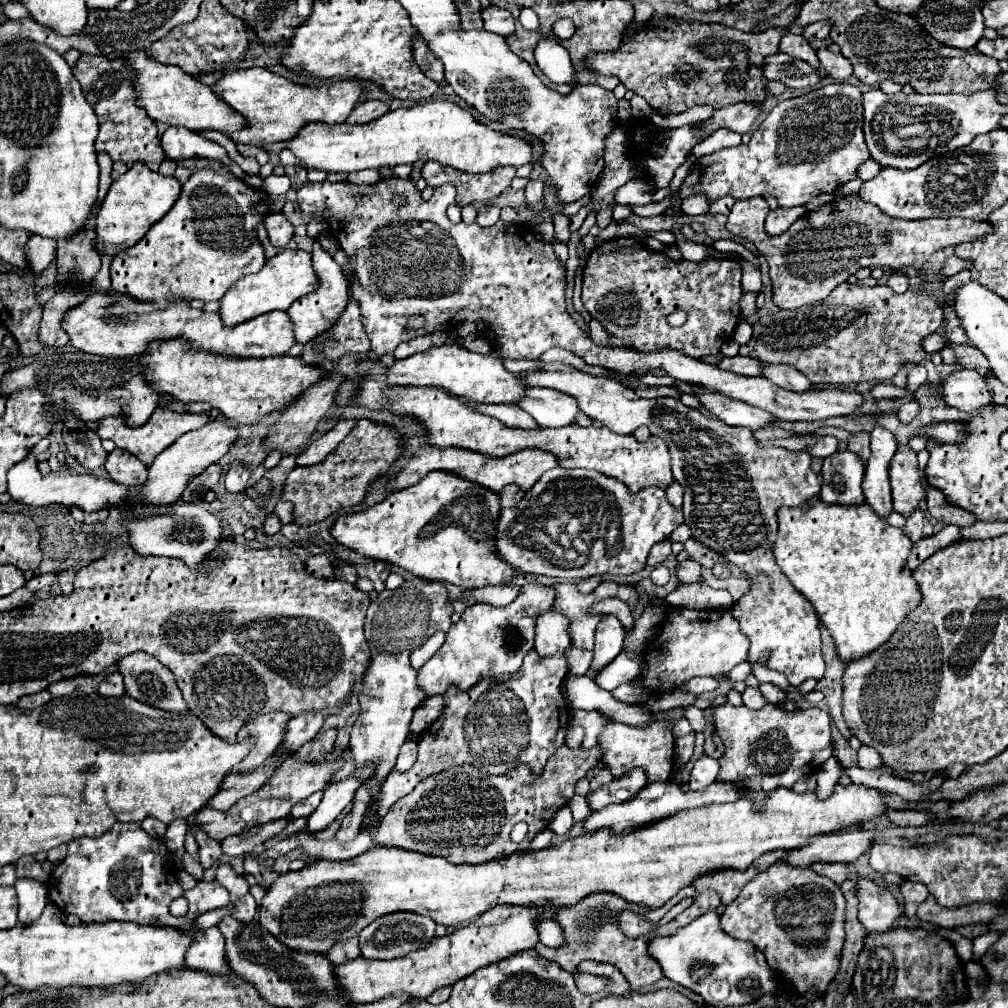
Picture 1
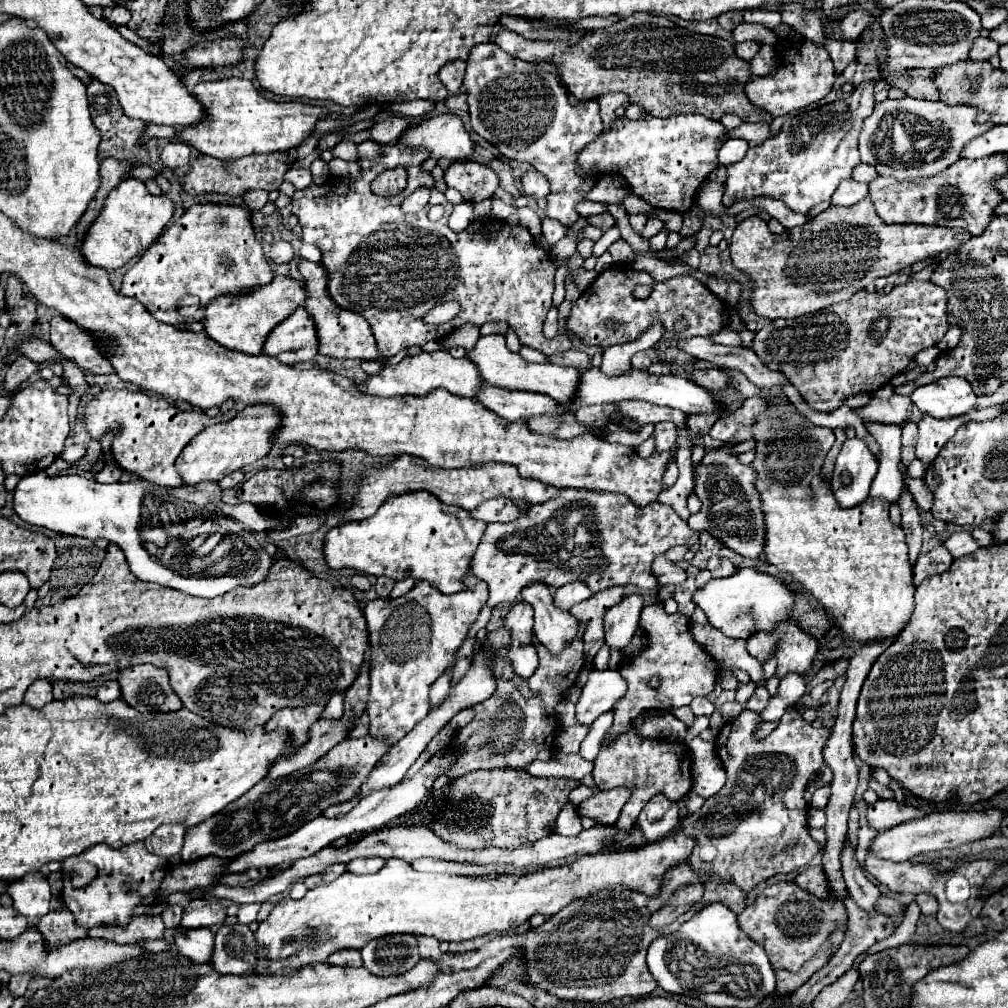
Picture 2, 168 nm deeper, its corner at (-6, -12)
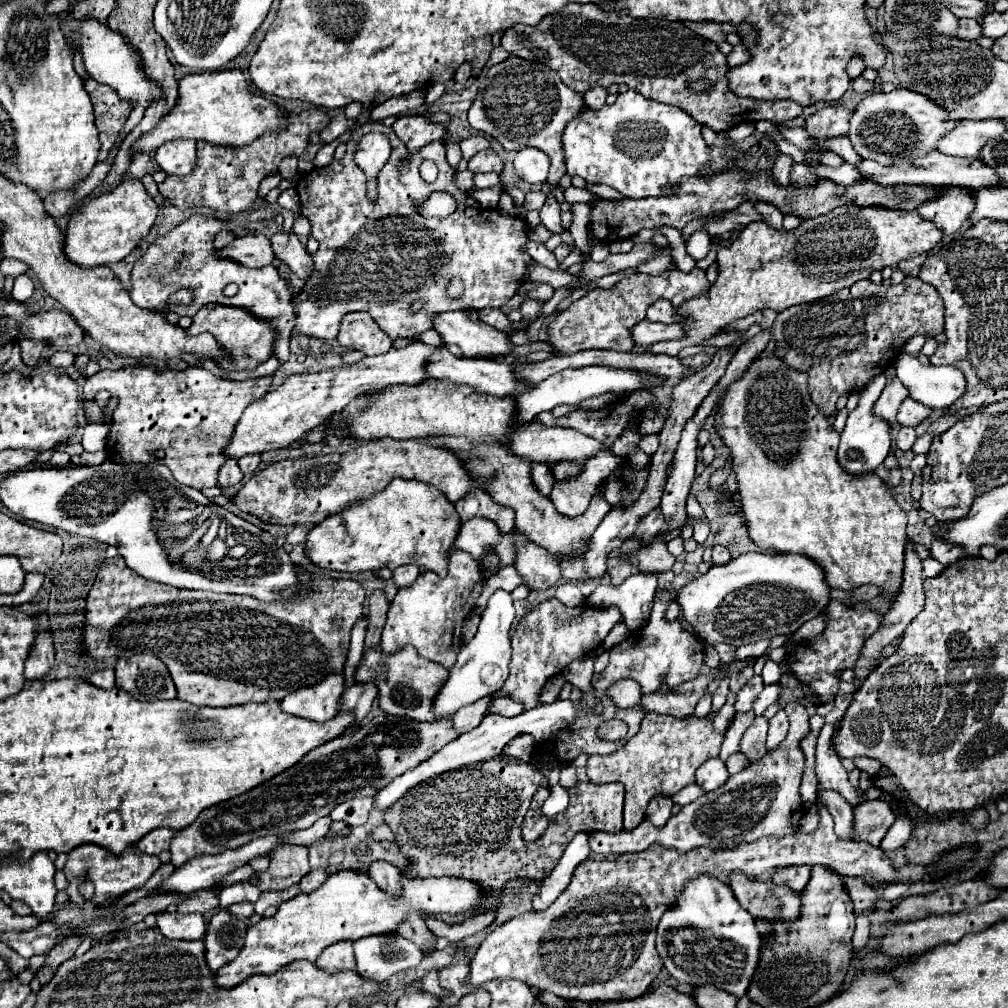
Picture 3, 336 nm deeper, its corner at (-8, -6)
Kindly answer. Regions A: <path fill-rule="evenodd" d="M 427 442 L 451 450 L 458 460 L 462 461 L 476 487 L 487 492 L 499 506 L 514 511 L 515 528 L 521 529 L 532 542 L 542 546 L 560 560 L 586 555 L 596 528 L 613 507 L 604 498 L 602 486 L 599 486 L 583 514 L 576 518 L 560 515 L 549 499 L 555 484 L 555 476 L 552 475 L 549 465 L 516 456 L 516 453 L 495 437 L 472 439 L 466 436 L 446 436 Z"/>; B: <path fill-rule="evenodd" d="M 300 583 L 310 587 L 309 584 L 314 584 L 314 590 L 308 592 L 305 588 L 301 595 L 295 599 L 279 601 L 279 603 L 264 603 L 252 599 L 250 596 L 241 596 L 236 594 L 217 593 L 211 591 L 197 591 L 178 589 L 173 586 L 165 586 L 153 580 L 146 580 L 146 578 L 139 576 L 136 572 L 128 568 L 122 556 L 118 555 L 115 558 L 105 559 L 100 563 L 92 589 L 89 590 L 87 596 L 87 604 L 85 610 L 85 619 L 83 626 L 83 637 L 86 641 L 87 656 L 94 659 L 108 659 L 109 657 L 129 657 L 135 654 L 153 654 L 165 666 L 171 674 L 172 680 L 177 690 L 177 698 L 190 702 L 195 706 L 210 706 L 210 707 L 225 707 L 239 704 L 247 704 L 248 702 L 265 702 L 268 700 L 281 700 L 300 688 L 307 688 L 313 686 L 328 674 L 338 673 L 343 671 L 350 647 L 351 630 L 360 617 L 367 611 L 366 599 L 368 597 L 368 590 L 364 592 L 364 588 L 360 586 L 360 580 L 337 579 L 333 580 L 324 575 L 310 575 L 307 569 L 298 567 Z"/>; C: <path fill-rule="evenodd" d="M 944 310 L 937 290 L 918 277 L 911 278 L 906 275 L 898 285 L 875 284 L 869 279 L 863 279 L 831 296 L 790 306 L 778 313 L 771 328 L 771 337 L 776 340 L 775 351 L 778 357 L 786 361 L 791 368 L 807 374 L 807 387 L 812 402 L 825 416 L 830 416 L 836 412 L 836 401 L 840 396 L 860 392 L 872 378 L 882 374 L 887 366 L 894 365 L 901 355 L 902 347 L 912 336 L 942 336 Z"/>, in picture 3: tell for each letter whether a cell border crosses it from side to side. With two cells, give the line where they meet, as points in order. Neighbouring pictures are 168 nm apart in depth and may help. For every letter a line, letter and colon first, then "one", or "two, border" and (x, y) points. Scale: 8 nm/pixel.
A: two, border (531, 461), (528, 471), (531, 484), (542, 495), (548, 497)
B: one
C: one

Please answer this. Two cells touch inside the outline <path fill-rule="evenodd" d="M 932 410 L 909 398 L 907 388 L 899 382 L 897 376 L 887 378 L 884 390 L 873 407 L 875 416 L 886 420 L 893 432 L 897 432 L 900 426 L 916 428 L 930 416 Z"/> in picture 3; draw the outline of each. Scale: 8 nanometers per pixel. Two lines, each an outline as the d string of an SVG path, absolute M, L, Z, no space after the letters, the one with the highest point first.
M897 376L887 378L884 390L882 390L875 407L873 407L875 416L886 420L891 425L892 431L897 432L900 426L896 420L896 415L899 412L900 405L907 399L909 399L909 392L899 382L899 378Z
M909 398L900 405L896 420L899 426L916 428L920 422L924 422L930 416L932 410L927 405L916 403L912 398Z

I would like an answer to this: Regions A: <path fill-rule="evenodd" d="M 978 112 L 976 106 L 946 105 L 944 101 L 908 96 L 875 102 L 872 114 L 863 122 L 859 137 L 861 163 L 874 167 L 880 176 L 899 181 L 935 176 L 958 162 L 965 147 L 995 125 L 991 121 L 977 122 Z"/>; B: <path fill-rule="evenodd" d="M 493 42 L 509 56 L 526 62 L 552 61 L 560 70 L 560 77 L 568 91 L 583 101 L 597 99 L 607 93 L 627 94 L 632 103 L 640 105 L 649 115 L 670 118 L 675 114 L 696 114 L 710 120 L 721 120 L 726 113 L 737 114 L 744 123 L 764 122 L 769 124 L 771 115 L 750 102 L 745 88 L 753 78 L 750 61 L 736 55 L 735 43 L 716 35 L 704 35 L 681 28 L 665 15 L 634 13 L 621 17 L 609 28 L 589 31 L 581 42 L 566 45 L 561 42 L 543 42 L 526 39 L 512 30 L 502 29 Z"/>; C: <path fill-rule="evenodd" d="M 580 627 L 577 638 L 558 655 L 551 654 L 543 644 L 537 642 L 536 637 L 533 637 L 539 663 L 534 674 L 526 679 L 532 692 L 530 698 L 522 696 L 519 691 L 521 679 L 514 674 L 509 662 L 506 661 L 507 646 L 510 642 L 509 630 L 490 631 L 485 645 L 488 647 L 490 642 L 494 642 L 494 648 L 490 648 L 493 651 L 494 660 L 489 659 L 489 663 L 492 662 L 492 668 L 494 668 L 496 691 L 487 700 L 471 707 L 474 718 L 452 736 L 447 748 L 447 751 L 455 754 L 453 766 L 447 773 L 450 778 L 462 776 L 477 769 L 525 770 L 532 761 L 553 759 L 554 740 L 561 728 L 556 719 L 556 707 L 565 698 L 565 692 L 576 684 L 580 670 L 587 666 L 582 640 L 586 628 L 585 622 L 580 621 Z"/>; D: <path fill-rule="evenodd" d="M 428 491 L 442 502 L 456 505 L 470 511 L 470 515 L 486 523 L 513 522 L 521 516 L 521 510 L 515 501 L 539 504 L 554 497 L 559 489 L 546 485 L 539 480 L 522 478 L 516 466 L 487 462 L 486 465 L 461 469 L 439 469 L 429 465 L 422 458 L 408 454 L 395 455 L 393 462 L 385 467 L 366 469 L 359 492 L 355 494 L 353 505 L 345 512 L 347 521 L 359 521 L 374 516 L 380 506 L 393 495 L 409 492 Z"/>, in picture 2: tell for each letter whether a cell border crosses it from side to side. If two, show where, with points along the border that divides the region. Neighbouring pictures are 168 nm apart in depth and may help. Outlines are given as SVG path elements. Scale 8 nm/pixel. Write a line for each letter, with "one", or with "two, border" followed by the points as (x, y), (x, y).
A: one
B: one
C: one
D: two, border (514, 501), (504, 496), (492, 497), (470, 511)

